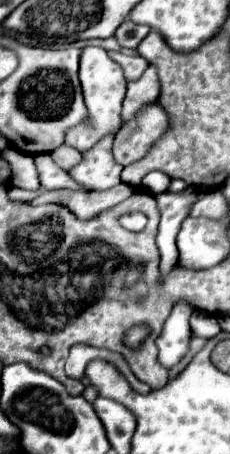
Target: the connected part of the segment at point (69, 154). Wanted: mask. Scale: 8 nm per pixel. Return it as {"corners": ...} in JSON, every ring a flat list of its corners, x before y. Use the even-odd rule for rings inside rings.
{"corners":[[68,145,58,147,58,149,56,149,56,151,52,151,50,155,52,155,52,159,56,161,56,165,58,165,58,167,62,167,64,171,68,171,70,167,74,167,74,165,80,161,80,153,78,153,76,149,68,147]]}

